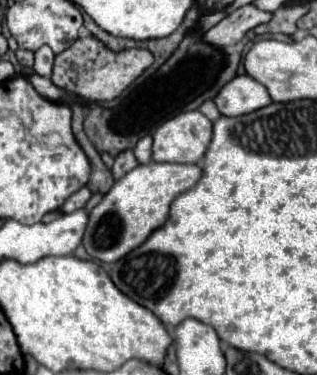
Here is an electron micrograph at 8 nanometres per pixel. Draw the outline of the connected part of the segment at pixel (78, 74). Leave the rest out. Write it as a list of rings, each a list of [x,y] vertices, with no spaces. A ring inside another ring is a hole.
[[[90,35],[90,37],[74,41],[66,51],[56,55],[52,83],[62,87],[62,89],[66,89],[66,91],[72,91],[72,93],[88,99],[90,103],[112,101],[138,75],[142,75],[142,71],[148,69],[152,65],[152,61],[154,61],[154,57],[152,57],[152,53],[148,49],[134,47],[134,49],[122,49],[122,51],[114,53],[100,39]]]

